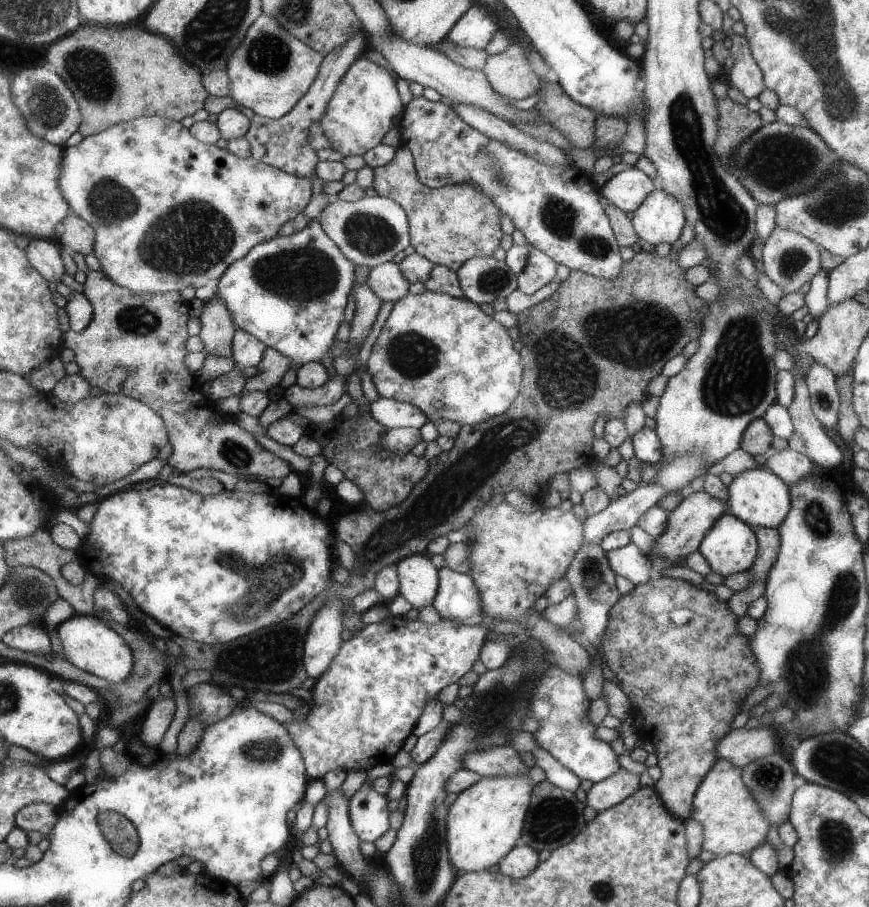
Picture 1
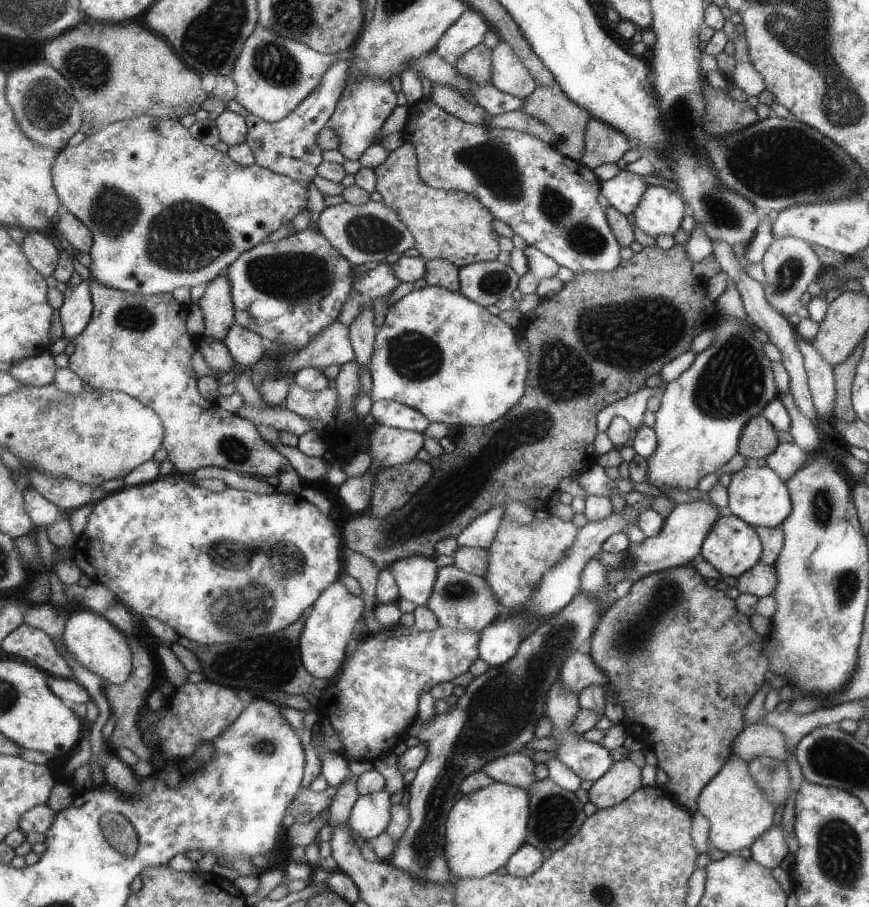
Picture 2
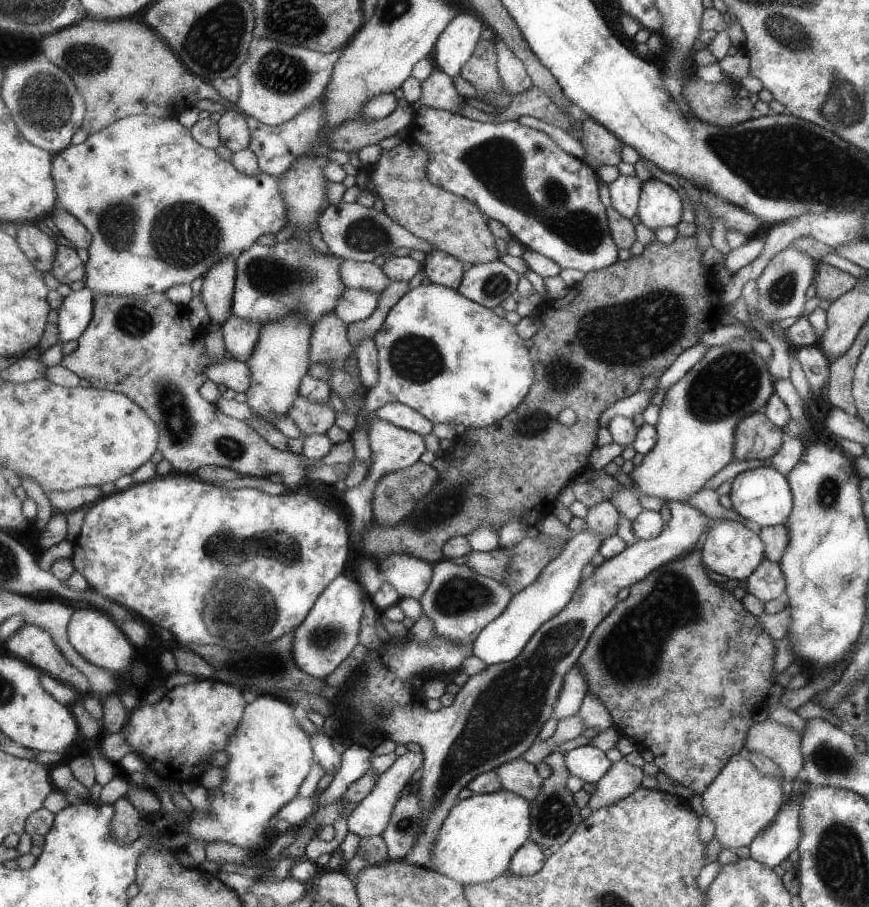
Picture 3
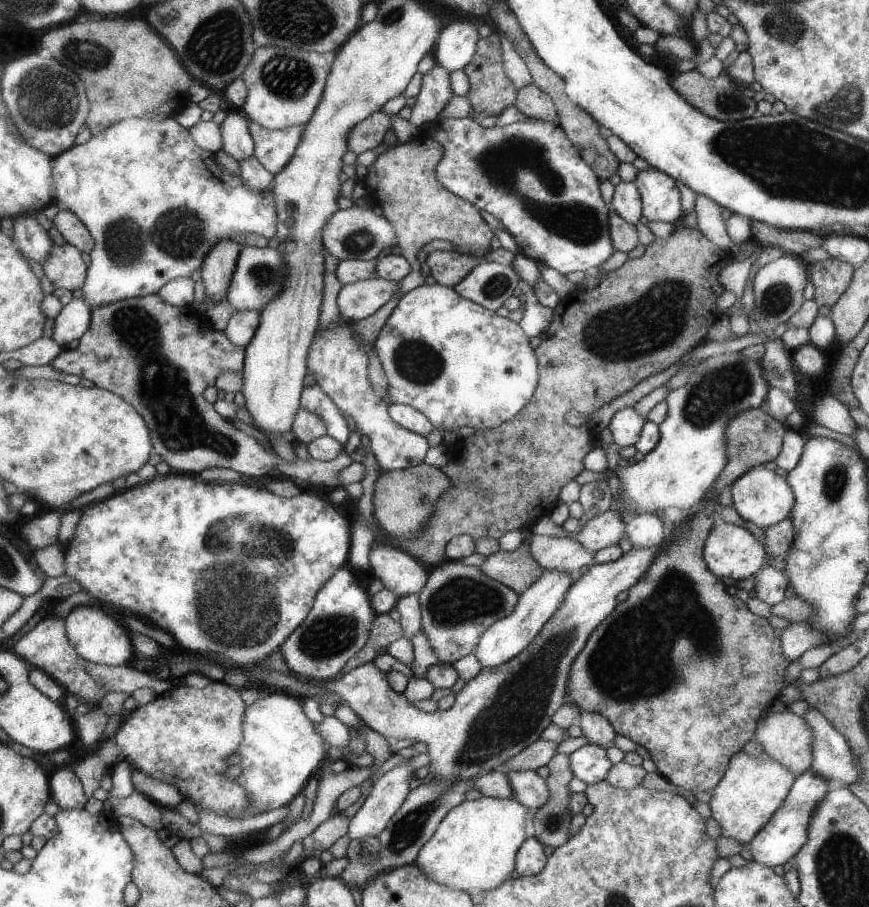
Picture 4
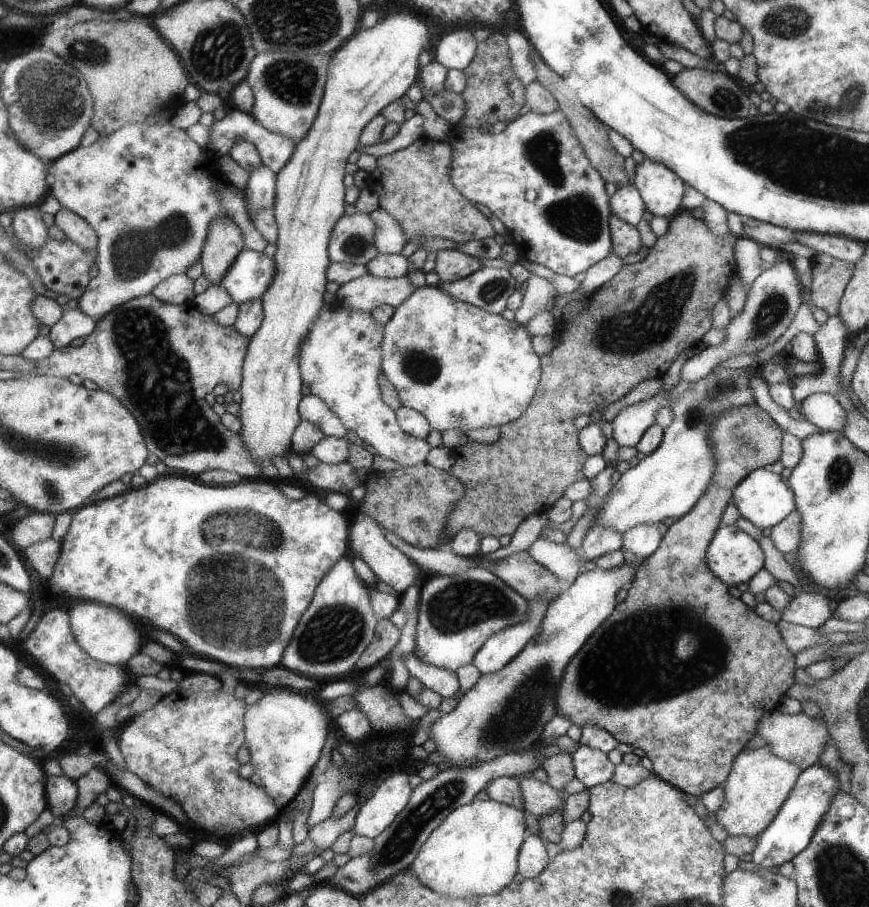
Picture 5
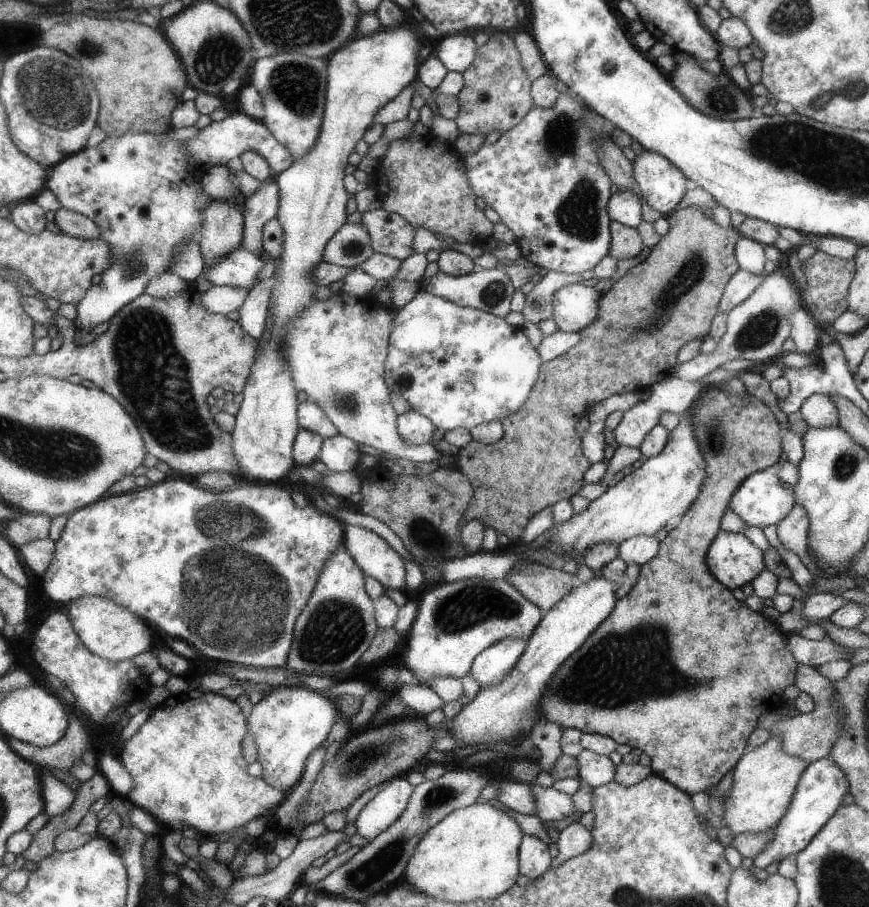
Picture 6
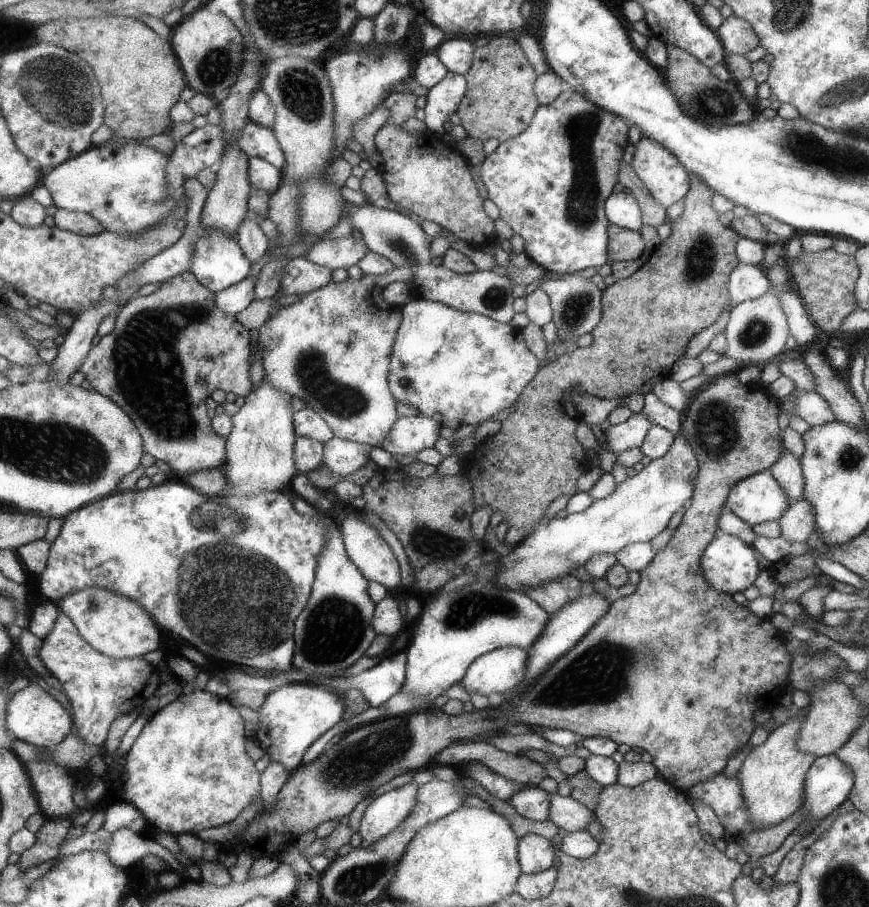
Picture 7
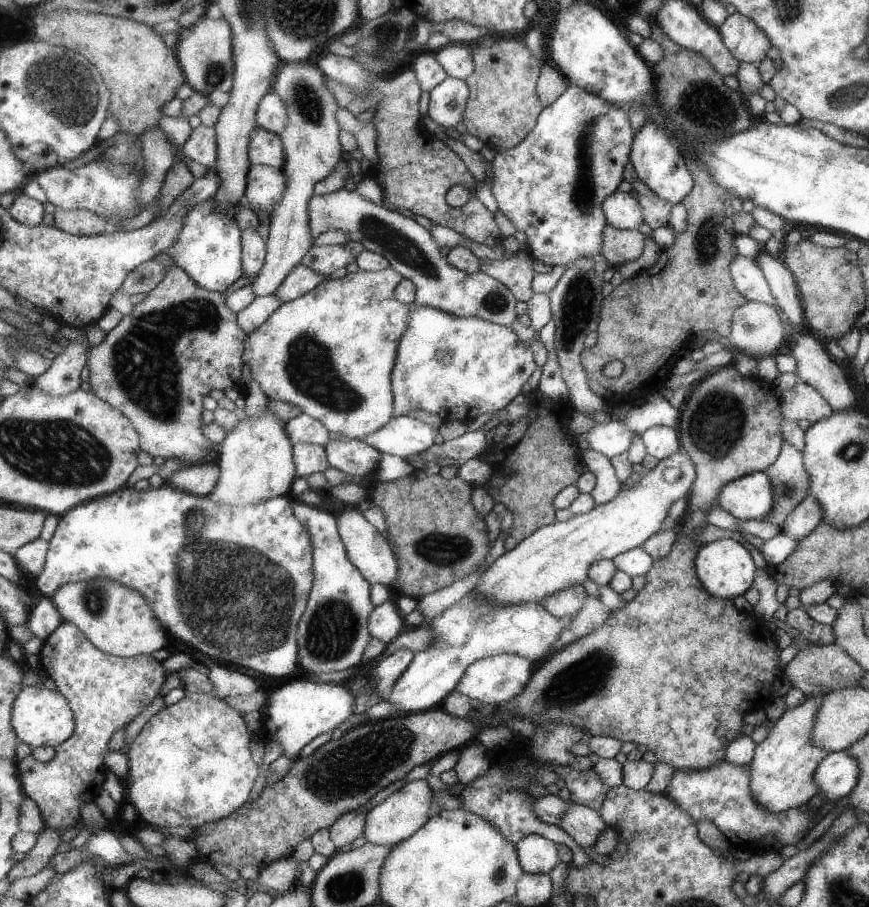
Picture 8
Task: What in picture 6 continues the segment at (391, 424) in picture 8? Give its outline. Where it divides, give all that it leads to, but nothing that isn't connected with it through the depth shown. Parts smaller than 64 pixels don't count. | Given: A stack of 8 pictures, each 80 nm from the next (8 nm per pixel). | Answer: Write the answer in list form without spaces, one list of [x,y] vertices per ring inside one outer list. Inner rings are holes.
[[[415,410],[407,411],[398,417],[400,435],[413,445],[431,443],[434,439],[436,424]]]

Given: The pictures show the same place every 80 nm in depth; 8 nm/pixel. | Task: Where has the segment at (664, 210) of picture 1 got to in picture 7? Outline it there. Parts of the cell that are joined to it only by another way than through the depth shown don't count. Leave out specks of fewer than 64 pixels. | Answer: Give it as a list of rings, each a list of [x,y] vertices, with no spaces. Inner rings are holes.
[[[641,135],[633,145],[633,157],[630,166],[637,178],[645,185],[650,195],[666,210],[677,201],[681,201],[691,186],[691,177],[678,158],[660,142]]]

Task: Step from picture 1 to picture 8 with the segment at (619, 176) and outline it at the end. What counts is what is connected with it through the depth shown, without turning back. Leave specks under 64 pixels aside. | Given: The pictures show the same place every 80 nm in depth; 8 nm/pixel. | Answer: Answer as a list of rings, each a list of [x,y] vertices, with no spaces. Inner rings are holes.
[[[619,188],[604,198],[602,210],[607,225],[616,229],[637,229],[644,220],[643,210],[636,196],[621,192]]]

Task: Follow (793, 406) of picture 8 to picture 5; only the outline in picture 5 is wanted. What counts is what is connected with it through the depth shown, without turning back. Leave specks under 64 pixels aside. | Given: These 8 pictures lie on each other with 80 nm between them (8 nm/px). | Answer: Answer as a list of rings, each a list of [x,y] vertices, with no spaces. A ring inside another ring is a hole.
[[[813,393],[806,396],[797,406],[803,420],[817,426],[821,431],[841,431],[846,423],[844,409],[834,395]]]

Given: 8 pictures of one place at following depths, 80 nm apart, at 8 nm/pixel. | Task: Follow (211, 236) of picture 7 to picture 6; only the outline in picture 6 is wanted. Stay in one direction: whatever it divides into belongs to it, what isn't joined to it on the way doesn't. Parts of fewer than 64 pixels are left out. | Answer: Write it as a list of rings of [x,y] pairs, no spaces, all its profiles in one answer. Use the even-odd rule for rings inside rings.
[[[241,246],[212,265],[206,261],[202,275],[207,276],[212,287],[235,287],[250,292],[259,282],[257,280],[263,266],[265,262],[259,254]]]

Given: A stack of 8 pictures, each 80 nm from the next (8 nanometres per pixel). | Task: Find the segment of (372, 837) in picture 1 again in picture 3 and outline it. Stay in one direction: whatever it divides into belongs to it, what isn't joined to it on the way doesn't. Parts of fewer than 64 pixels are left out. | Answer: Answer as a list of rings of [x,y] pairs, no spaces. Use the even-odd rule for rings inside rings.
[[[407,752],[395,760],[395,762],[378,778],[376,787],[364,798],[348,818],[349,830],[358,837],[374,837],[382,835],[390,823],[393,809],[400,801],[401,792],[405,786],[412,783],[411,776],[424,766],[424,753]]]

